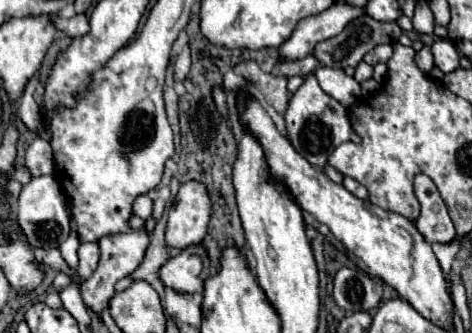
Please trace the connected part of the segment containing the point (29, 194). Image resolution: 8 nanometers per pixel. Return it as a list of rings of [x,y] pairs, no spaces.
[[[52,175],[34,177],[30,183],[24,185],[20,197],[18,197],[18,215],[16,221],[20,225],[22,235],[26,237],[30,247],[40,249],[54,249],[60,247],[68,235],[70,235],[70,219],[66,213],[66,201],[64,193],[58,185],[58,181]]]

